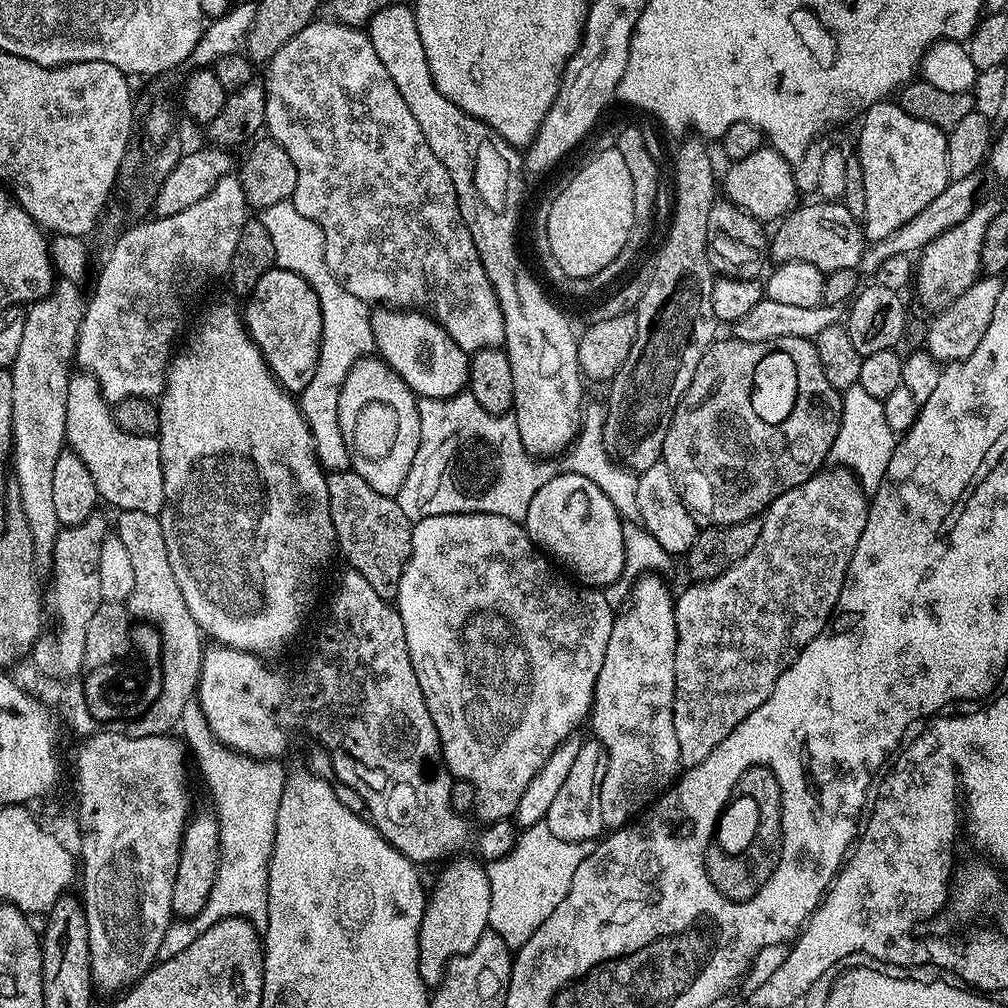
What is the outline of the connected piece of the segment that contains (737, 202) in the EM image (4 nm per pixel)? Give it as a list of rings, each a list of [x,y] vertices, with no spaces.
[[[770,146],[754,150],[754,154],[741,160],[733,160],[727,165],[728,173],[722,176],[722,192],[727,203],[741,208],[746,214],[761,222],[779,221],[798,204],[796,177],[789,161],[783,160]]]

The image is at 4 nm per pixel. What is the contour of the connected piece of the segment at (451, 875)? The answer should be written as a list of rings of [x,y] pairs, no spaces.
[[[468,854],[457,855],[455,858],[449,859],[447,863],[443,865],[445,868],[441,870],[440,877],[437,878],[436,885],[433,886],[432,892],[430,888],[430,895],[427,897],[424,905],[422,922],[420,923],[420,933],[418,934],[418,974],[422,974],[425,984],[429,986],[439,984],[440,980],[446,974],[446,966],[451,962],[451,960],[453,960],[456,956],[461,956],[470,950],[474,950],[474,946],[478,942],[478,938],[482,938],[482,934],[489,931],[490,928],[488,925],[488,919],[490,918],[490,878],[488,877],[488,869],[479,859],[477,859],[475,855],[473,855],[474,857],[464,855]]]

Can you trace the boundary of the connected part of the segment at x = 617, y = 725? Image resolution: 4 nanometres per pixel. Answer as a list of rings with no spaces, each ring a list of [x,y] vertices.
[[[645,574],[632,585],[632,595],[624,613],[612,621],[606,658],[598,670],[598,682],[592,695],[591,735],[606,746],[608,767],[600,783],[602,822],[605,829],[624,827],[660,799],[681,775],[678,734],[674,734],[674,650],[676,649],[676,602],[674,592],[664,585],[660,574]]]

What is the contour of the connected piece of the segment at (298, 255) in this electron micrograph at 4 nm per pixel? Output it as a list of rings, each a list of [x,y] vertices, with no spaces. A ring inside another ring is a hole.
[[[286,200],[263,209],[258,218],[266,226],[270,242],[274,242],[275,267],[285,268],[306,278],[306,282],[310,282],[314,294],[318,296],[318,306],[322,314],[322,342],[318,366],[314,370],[314,378],[310,378],[310,386],[306,386],[306,390],[299,393],[298,403],[301,414],[310,426],[321,468],[332,470],[337,467],[336,448],[338,452],[342,444],[338,426],[338,394],[340,387],[346,382],[346,374],[350,374],[356,361],[361,359],[362,354],[367,353],[364,351],[373,347],[370,326],[372,314],[369,305],[341,286],[338,278],[334,278],[330,266],[326,266],[326,242],[318,222],[310,222],[306,214],[298,214],[294,205]]]

